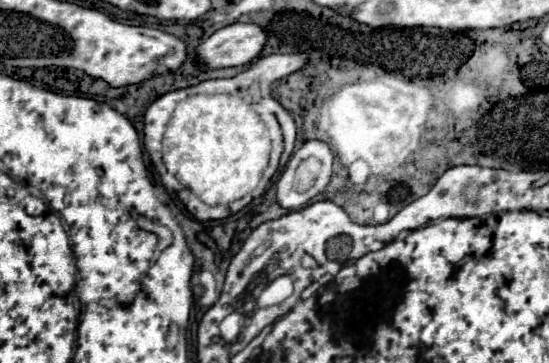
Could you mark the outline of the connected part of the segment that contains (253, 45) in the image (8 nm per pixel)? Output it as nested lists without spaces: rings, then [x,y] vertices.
[[[230,24],[214,32],[194,50],[194,64],[200,70],[216,70],[226,66],[246,66],[262,50],[266,32],[256,24]]]

